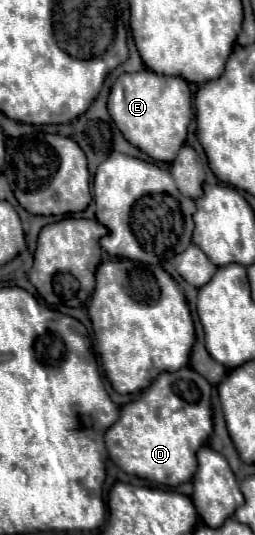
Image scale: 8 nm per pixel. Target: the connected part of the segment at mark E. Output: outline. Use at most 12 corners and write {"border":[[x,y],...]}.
{"border":[[121,74],[107,108],[121,134],[173,162],[193,118],[189,84]]}

